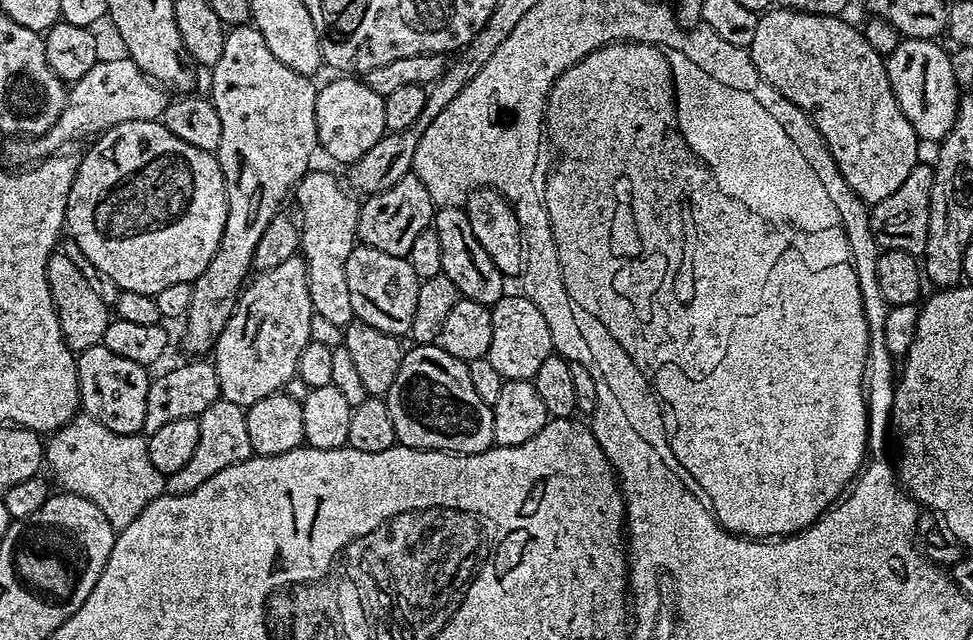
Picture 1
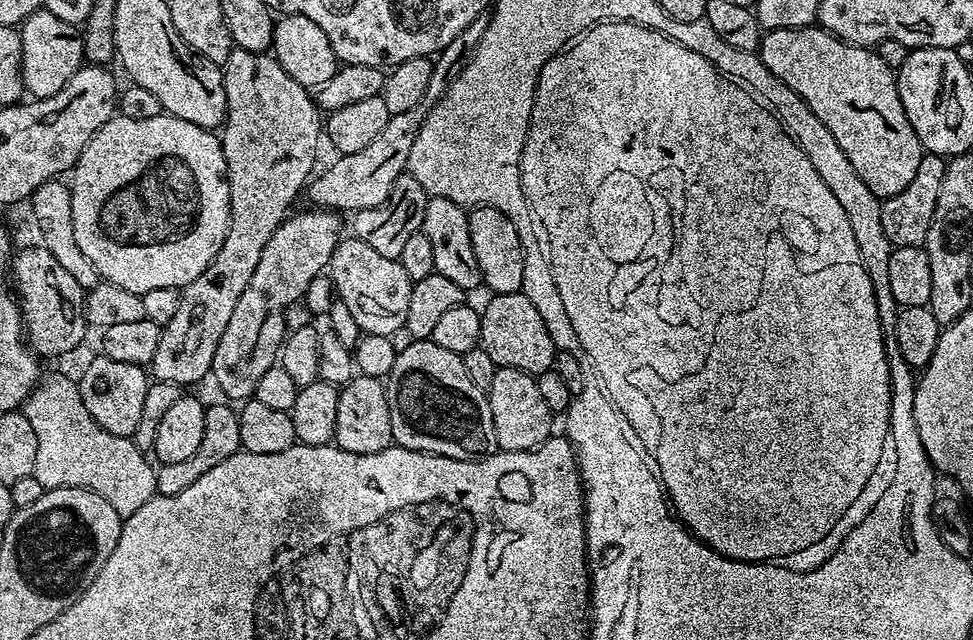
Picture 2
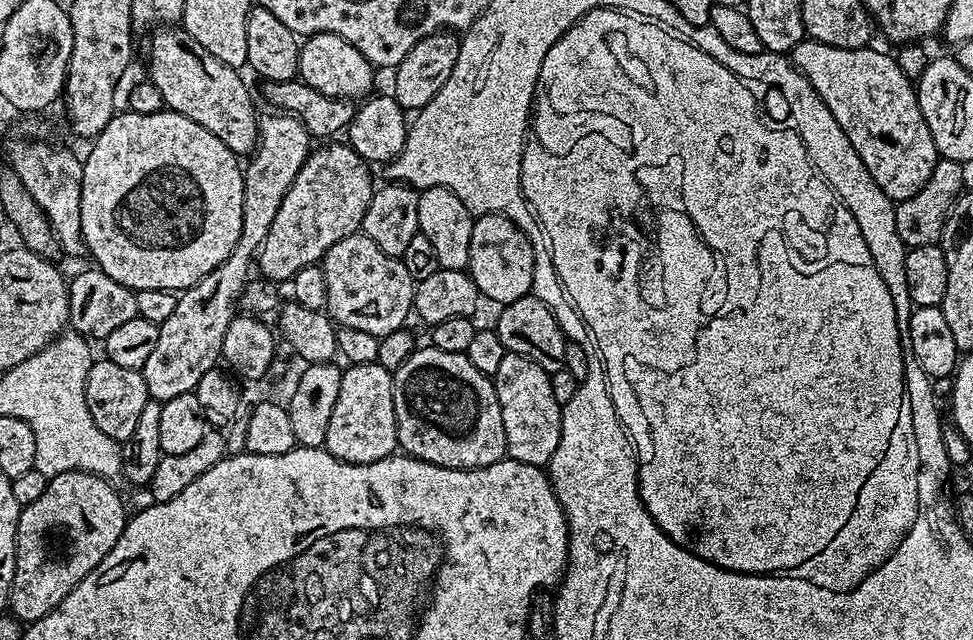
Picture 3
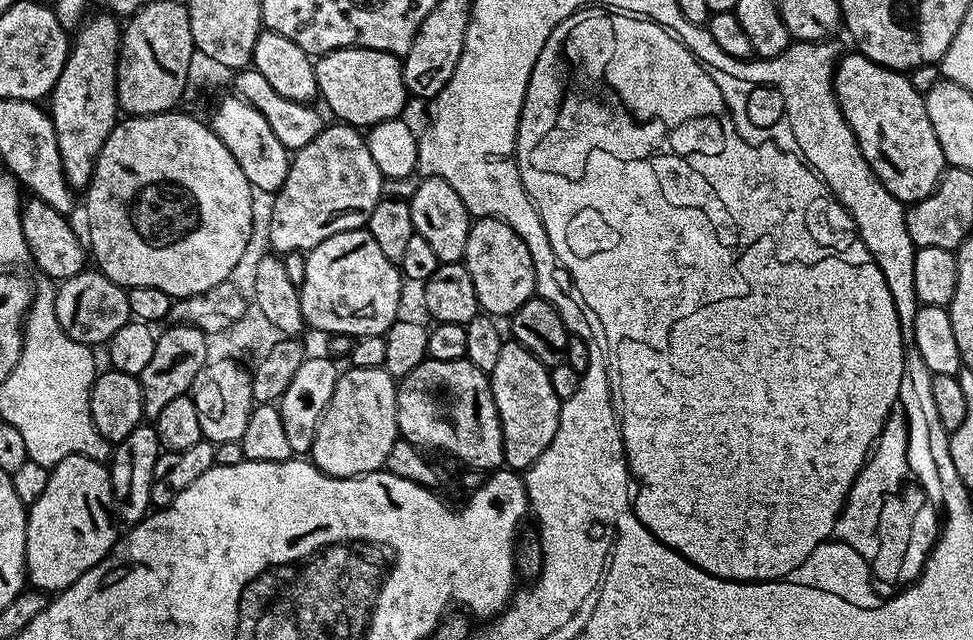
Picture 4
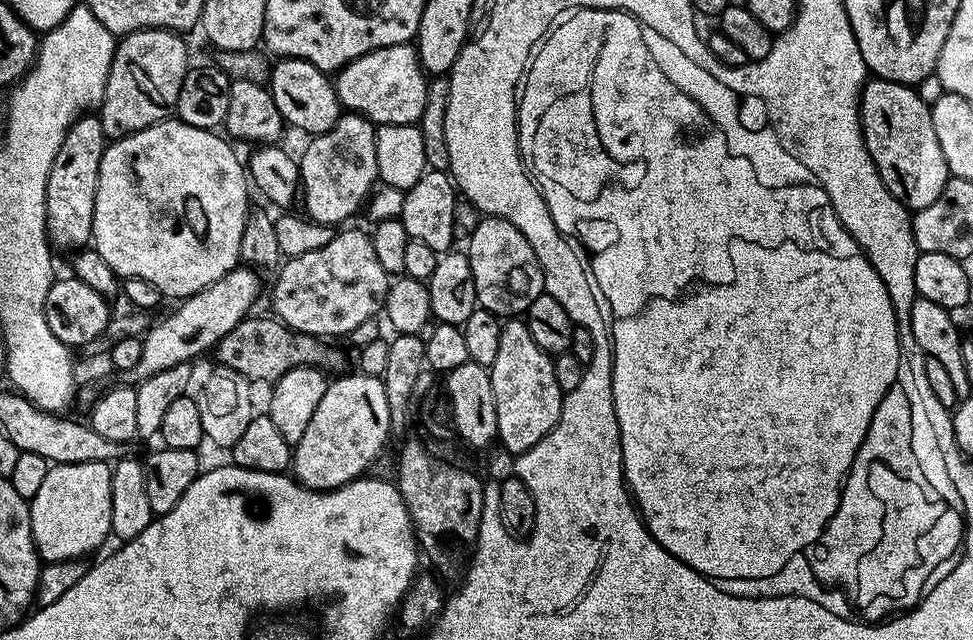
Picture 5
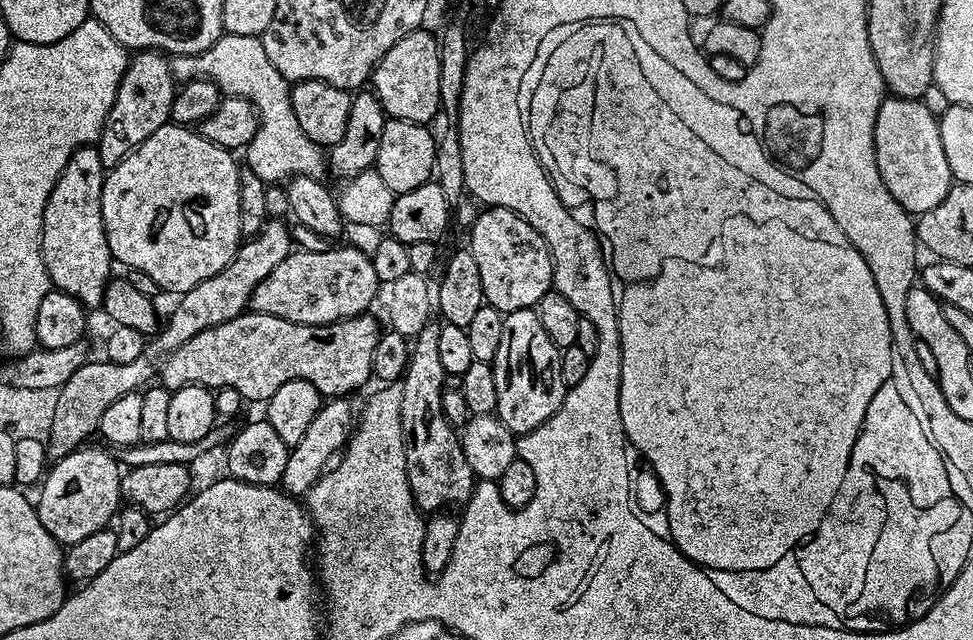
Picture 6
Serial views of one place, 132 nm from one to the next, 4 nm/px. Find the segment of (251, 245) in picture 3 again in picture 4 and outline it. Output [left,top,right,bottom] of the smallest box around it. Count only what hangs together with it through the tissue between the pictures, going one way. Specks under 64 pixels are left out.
[138,324,206,418]

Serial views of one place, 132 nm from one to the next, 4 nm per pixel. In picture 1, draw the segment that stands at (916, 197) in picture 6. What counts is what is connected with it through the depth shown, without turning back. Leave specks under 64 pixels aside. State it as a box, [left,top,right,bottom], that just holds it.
[750,6,922,206]

